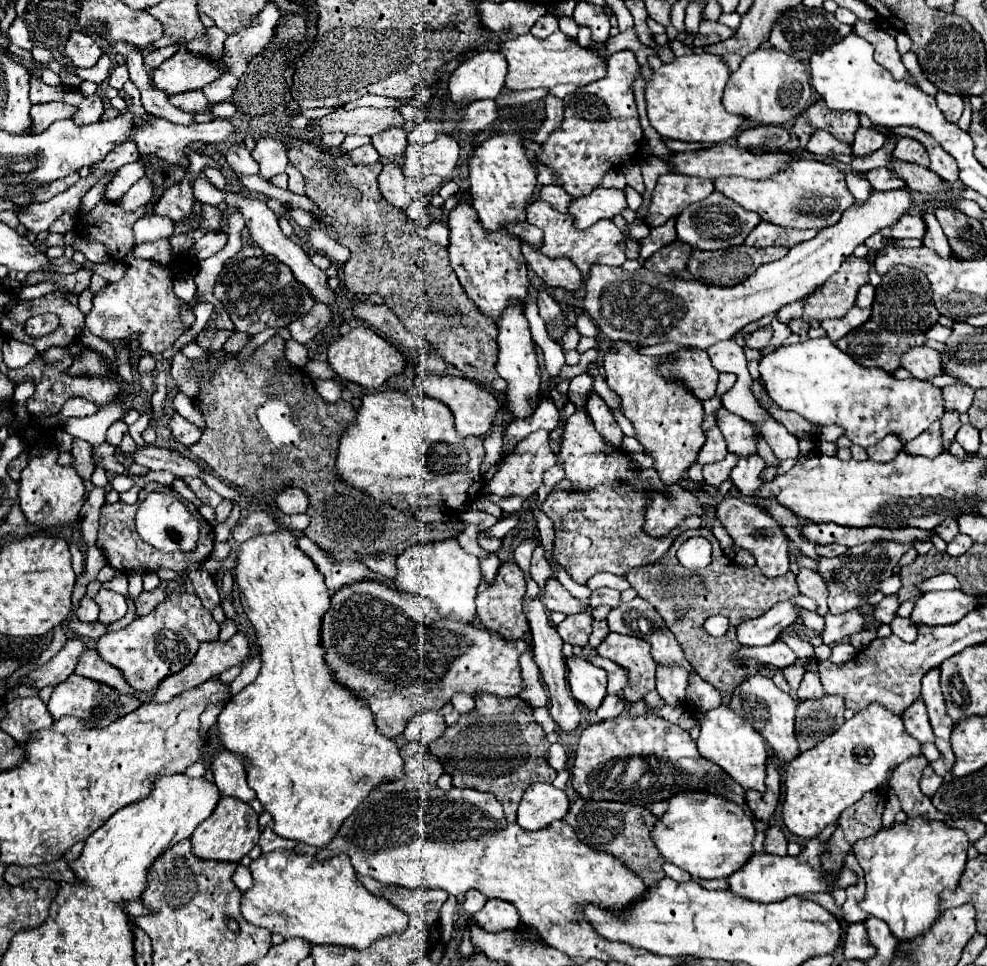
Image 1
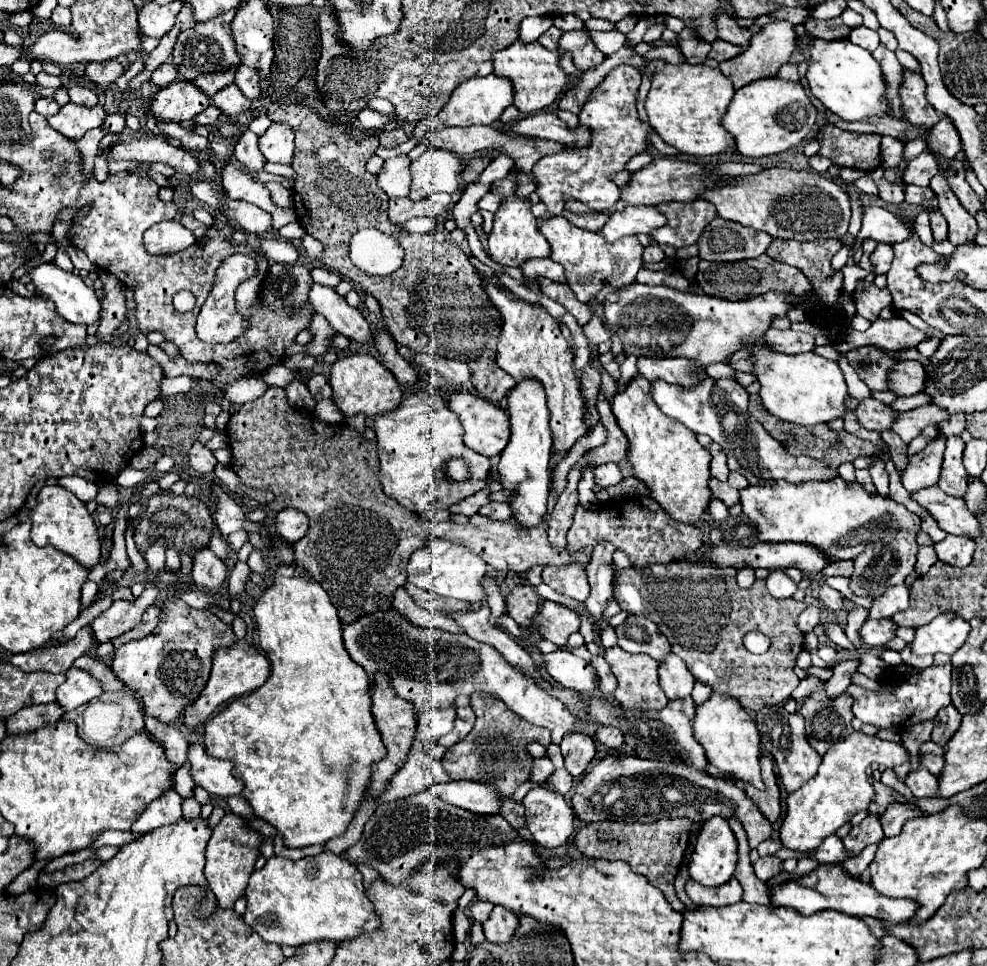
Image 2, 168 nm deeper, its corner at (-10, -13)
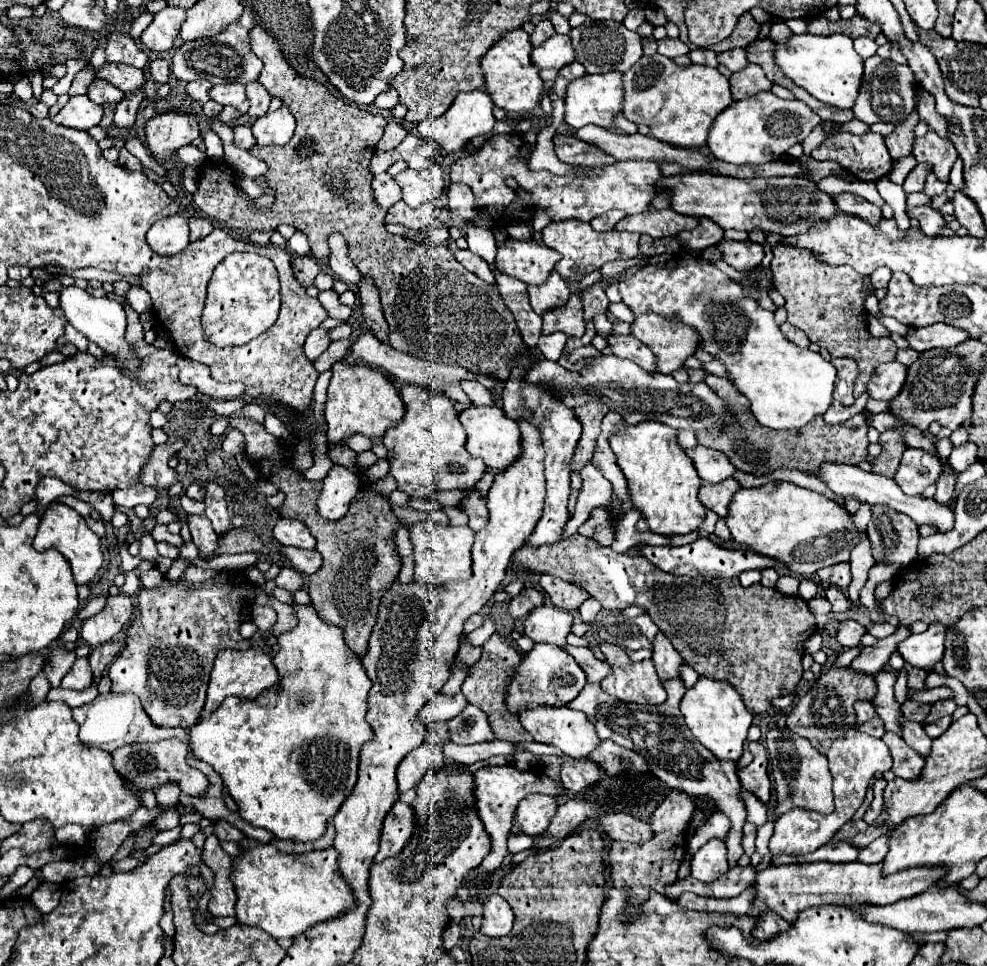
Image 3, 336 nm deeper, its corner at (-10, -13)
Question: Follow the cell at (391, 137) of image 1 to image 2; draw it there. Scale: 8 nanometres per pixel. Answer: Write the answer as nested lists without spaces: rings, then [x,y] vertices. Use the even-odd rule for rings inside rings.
[[[408,155],[386,159],[382,171],[378,173],[380,189],[388,197],[408,197],[410,181],[412,181],[412,177],[410,177],[410,159],[408,159]]]

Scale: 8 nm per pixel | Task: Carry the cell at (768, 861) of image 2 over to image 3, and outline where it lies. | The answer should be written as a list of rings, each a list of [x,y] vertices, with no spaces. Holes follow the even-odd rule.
[[[748,865],[748,867],[734,867],[728,869],[728,873],[724,873],[724,877],[712,881],[712,883],[704,883],[698,881],[694,877],[686,877],[682,881],[676,881],[674,885],[670,885],[666,889],[666,895],[670,899],[678,899],[682,893],[692,891],[696,895],[702,897],[714,897],[714,899],[730,899],[730,897],[738,897],[748,885],[752,885],[756,881],[756,873],[758,869]]]

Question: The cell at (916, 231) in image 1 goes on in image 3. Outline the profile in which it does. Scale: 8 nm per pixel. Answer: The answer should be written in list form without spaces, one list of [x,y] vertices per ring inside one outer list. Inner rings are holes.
[[[842,193],[842,195],[834,195],[836,199],[836,205],[844,211],[844,213],[850,213],[850,215],[856,215],[864,221],[868,221],[868,225],[878,225],[880,223],[880,217],[882,217],[882,211],[878,205],[858,197],[858,195],[850,195],[850,193]]]

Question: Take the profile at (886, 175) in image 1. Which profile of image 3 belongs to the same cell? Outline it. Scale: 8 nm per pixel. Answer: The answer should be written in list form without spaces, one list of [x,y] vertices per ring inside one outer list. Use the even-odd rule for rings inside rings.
[[[930,173],[930,175],[928,175],[928,181],[926,181],[926,187],[924,187],[924,193],[926,193],[928,197],[934,197],[934,195],[940,195],[940,193],[944,193],[944,191],[946,191],[946,185],[940,183],[940,181],[936,181],[936,177]]]

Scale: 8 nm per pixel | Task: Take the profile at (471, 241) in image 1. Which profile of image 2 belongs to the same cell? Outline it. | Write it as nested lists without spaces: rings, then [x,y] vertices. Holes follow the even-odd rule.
[[[484,281],[484,289],[504,319],[498,353],[496,353],[498,365],[508,375],[512,375],[516,379],[516,383],[526,381],[526,379],[536,379],[542,383],[542,387],[546,391],[546,403],[548,403],[548,411],[550,411],[550,431],[552,431],[552,441],[554,441],[554,445],[552,445],[554,465],[550,467],[550,473],[552,473],[554,467],[574,447],[574,443],[592,431],[592,427],[586,425],[586,419],[584,419],[586,399],[582,397],[582,383],[574,369],[574,351],[568,345],[568,341],[562,337],[560,323],[554,317],[550,317],[546,313],[546,309],[526,303],[522,299],[512,301],[510,291],[504,291],[486,281]]]

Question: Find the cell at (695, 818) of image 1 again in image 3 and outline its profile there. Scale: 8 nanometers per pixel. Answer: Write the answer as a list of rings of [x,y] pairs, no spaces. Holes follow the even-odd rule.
[[[710,839],[700,851],[692,857],[692,877],[700,881],[716,881],[716,877],[728,871],[726,843],[720,839]]]

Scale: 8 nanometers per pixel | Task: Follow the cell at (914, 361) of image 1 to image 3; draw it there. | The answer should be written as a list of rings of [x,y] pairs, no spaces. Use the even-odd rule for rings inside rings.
[[[898,361],[880,365],[868,383],[870,397],[882,399],[882,401],[892,401],[894,397],[900,395],[902,387],[906,383],[906,375],[908,375],[908,369]]]

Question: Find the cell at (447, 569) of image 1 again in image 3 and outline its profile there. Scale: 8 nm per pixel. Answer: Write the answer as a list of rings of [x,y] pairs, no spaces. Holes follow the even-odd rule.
[[[420,521],[410,527],[410,541],[414,545],[414,581],[426,585],[442,585],[444,581],[464,581],[472,577],[472,545],[474,531],[470,527],[438,525],[434,521]]]

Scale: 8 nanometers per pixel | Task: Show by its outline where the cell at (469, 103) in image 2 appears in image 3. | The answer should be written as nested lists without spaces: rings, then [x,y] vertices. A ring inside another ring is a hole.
[[[474,89],[474,91],[468,91],[468,93],[458,93],[458,97],[454,99],[454,103],[450,105],[450,109],[440,115],[440,117],[434,117],[434,119],[424,119],[422,123],[418,123],[418,133],[440,145],[444,151],[448,153],[458,153],[458,151],[464,151],[468,141],[480,133],[488,133],[492,131],[494,123],[496,123],[496,117],[494,117],[494,101],[490,97],[490,93],[486,89]]]

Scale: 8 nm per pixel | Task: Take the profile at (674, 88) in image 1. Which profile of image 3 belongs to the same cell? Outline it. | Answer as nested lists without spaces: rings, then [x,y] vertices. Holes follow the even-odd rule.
[[[642,55],[642,59],[624,73],[624,117],[650,127],[652,137],[684,149],[702,149],[708,141],[708,129],[716,115],[732,103],[730,85],[714,67],[676,65],[664,55]]]

